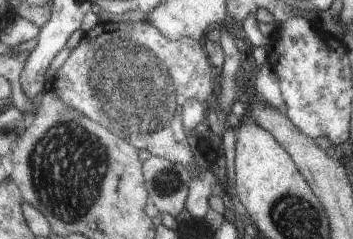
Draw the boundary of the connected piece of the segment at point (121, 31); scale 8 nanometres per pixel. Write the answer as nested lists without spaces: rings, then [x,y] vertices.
[[[104,18],[92,30],[82,34],[80,45],[72,50],[70,57],[56,72],[54,76],[56,80],[52,81],[51,90],[54,90],[70,107],[76,108],[90,119],[110,127],[112,131],[126,135],[126,139],[134,147],[146,149],[152,156],[160,156],[169,162],[184,166],[192,179],[189,183],[185,209],[189,211],[192,219],[202,220],[209,211],[212,187],[224,182],[219,179],[217,173],[201,170],[197,166],[188,137],[186,137],[184,111],[189,99],[203,103],[208,97],[211,97],[212,93],[217,93],[217,73],[218,70],[211,63],[209,54],[204,52],[204,47],[199,40],[182,38],[174,42],[167,36],[163,36],[158,28],[154,27],[154,24],[146,20],[110,23]]]

